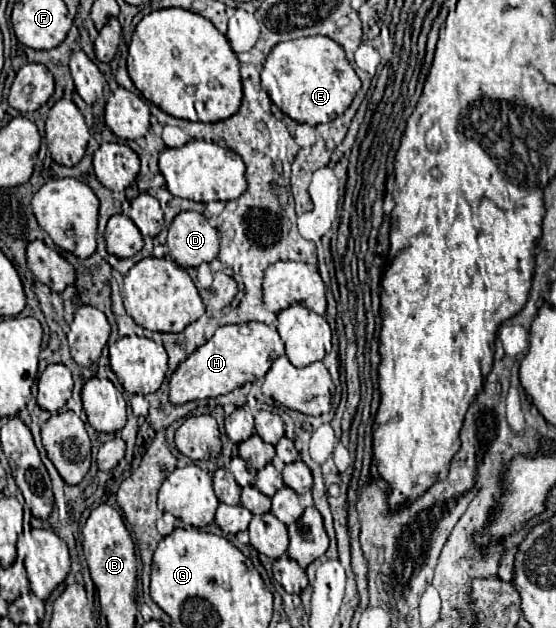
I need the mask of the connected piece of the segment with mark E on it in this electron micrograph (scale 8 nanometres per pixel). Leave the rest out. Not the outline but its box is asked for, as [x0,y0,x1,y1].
[260,37,360,125]

